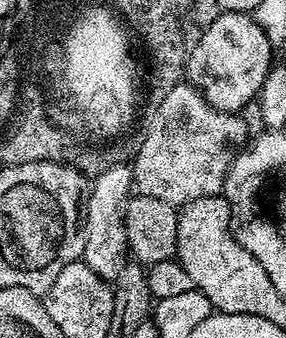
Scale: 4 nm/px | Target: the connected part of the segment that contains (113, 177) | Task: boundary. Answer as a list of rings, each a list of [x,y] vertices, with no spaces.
[[[126,162],[113,165],[100,175],[94,176],[85,199],[85,245],[82,262],[93,269],[102,279],[113,281],[129,262],[127,245],[127,200],[133,194],[133,171]]]

